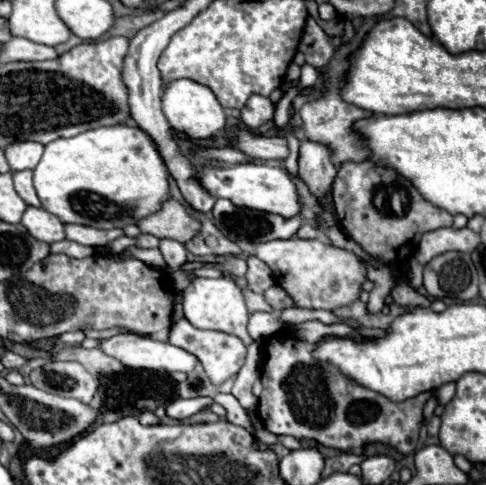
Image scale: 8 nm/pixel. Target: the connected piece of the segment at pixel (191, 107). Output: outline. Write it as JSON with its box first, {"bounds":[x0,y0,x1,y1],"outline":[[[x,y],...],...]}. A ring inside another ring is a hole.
{"bounds":[162,80,226,140],"outline":[[[176,80],[168,84],[162,96],[162,108],[172,128],[180,134],[186,134],[190,140],[210,140],[226,128],[226,110],[216,100],[214,92],[208,86],[196,84],[192,80]]]}

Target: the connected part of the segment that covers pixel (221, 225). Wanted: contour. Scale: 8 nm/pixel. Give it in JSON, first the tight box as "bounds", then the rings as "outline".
{"bounds":[212,198,300,242],"outline":[[[218,198],[212,208],[214,226],[224,232],[232,242],[268,242],[276,238],[290,238],[300,228],[300,216],[282,218],[268,212],[256,212],[252,208],[234,206],[226,198]]]}

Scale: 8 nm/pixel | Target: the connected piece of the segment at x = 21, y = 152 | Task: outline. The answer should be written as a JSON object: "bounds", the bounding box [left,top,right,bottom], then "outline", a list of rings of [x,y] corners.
{"bounds":[4,142,44,172],"outline":[[[20,142],[20,144],[10,144],[4,150],[4,156],[12,168],[12,172],[18,170],[34,170],[36,164],[40,162],[44,154],[44,146],[36,142]]]}

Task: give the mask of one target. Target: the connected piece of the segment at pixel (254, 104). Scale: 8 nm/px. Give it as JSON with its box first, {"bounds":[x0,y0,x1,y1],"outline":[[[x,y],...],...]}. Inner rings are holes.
{"bounds":[242,96,274,130],"outline":[[[250,96],[246,108],[242,110],[242,122],[248,128],[258,130],[262,124],[272,120],[274,120],[274,104],[266,96]]]}

